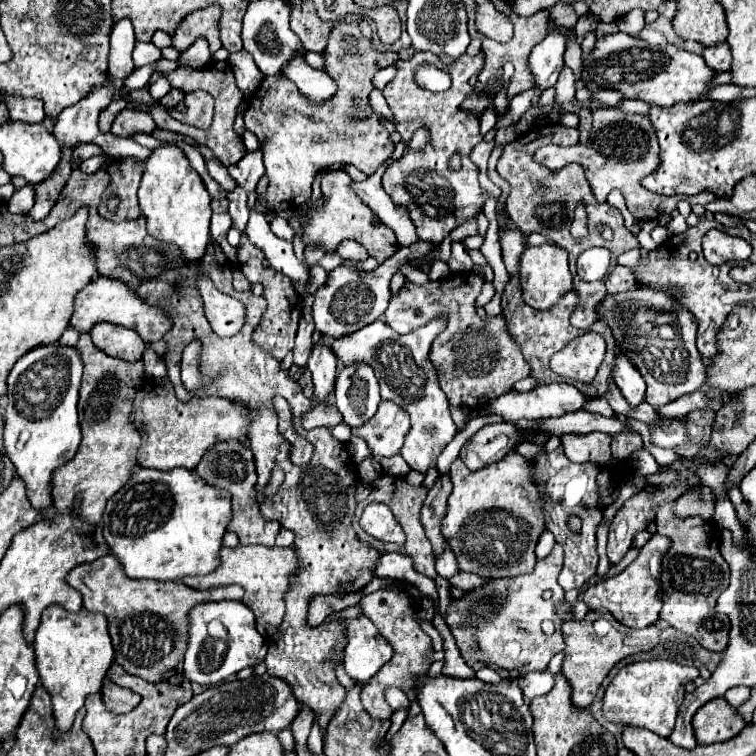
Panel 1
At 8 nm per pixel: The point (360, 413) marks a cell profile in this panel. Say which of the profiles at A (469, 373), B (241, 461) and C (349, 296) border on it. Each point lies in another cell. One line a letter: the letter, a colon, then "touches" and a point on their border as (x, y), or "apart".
A: apart
B: apart
C: apart

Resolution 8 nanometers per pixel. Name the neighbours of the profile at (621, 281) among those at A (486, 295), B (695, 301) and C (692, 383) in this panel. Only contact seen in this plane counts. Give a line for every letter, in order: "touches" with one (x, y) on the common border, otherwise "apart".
A: apart
B: touches (634, 278)
C: touches (623, 290)

